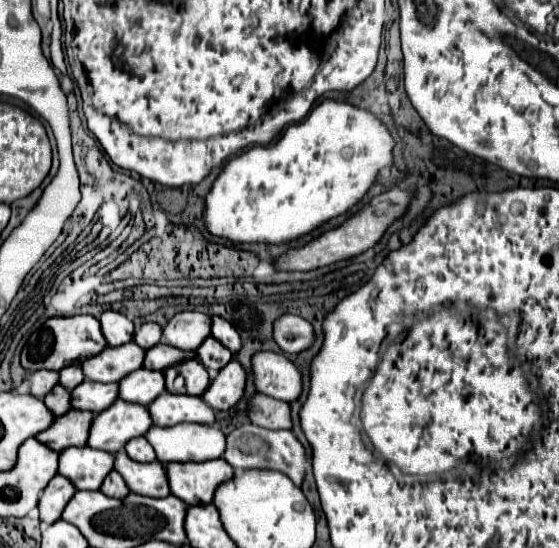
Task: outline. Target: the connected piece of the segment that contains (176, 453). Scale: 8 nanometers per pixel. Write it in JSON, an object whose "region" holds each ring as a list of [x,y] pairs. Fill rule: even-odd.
{"region":[[[153,425],[145,437],[151,441],[161,463],[201,463],[209,459],[221,459],[225,453],[225,435],[215,425]]]}

